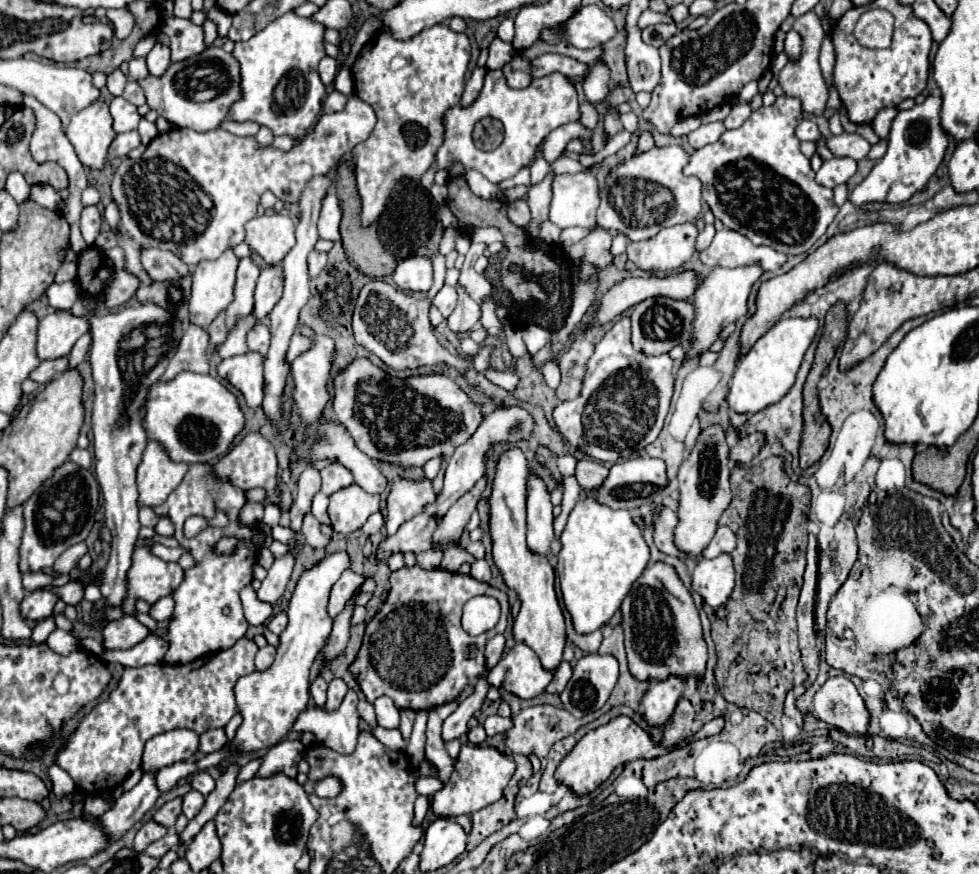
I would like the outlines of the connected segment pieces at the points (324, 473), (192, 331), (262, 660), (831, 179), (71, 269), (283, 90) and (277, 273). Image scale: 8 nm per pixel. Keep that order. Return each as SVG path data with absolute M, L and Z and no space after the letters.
M330 464L328 468L320 470L320 476L322 476L322 492L326 496L330 496L354 482L352 472L348 468L344 468L342 464Z
M188 326L188 330L184 332L184 338L180 340L178 352L170 360L162 380L172 380L182 370L208 374L208 362L210 362L208 348L210 348L210 340L206 330L198 326Z
M266 644L264 648L260 648L260 650L258 650L258 654L256 654L256 660L254 660L254 664L256 664L256 670L258 670L258 672L264 672L264 670L268 670L268 668L272 666L272 660L274 660L274 656L276 656L276 648L274 648L274 646Z
M830 158L816 172L816 182L826 188L834 188L838 184L848 182L848 178L856 172L856 160L852 158Z
M78 260L64 262L60 270L56 272L56 282L66 282L66 280L76 280L76 270L78 270Z
M288 12L278 16L250 40L236 42L232 56L242 66L242 98L230 108L228 120L252 120L260 126L268 126L274 136L288 134L294 140L302 138L316 124L322 108L322 96L326 94L316 72L318 62L326 56L324 30L326 28L316 24L316 20Z
M276 264L274 268L262 270L256 292L254 292L254 316L256 320L262 320L264 316L270 314L270 310L276 306L276 302L282 296L282 286L284 286L284 276L282 276L282 266Z

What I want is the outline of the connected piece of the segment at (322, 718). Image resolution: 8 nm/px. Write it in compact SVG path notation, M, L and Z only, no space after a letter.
M348 690L344 702L334 712L324 712L324 708L314 706L304 710L294 722L294 732L312 732L318 744L332 748L340 754L352 754L356 748L356 738L360 734L360 716L356 712L358 696Z

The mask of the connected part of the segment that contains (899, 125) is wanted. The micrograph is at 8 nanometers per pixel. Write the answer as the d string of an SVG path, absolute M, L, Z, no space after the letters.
M928 96L922 104L898 112L888 134L888 150L884 158L878 160L870 174L850 192L848 200L854 206L862 206L866 202L900 204L910 200L916 192L924 190L926 182L940 166L948 146L948 136L940 128L940 104L942 104L940 96Z

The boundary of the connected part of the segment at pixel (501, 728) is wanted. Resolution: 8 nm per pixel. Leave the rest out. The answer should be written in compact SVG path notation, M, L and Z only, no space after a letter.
M488 716L486 722L484 722L484 730L488 736L494 736L494 734L504 734L508 732L508 728L512 728L512 718L502 718L502 716Z

